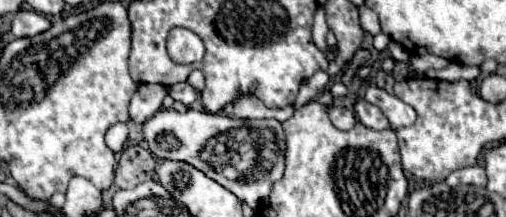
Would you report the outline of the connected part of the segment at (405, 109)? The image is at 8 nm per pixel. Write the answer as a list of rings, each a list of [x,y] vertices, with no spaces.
[[[375,84],[365,90],[363,98],[367,102],[375,104],[387,116],[387,120],[389,120],[389,124],[391,124],[393,130],[401,128],[401,126],[411,126],[417,120],[417,112],[409,104],[405,104],[397,96],[389,94],[389,92],[381,90],[381,88],[377,88]]]

